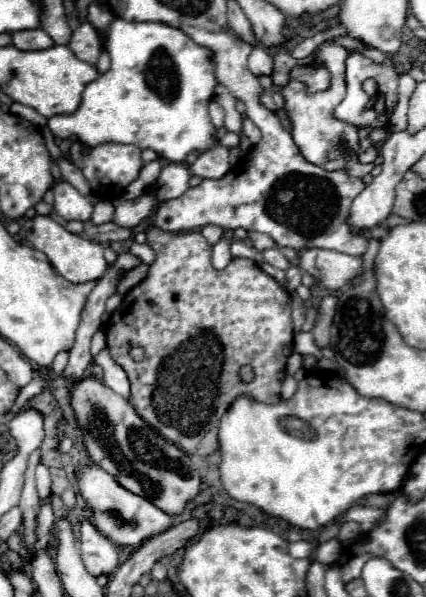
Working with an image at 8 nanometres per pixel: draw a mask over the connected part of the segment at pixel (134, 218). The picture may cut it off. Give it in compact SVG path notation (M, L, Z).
M142 194L140 198L134 198L134 200L116 200L114 202L114 224L118 226L128 226L128 228L134 228L138 224L142 224L146 218L150 218L156 210L156 206L160 204L158 196L154 194Z

